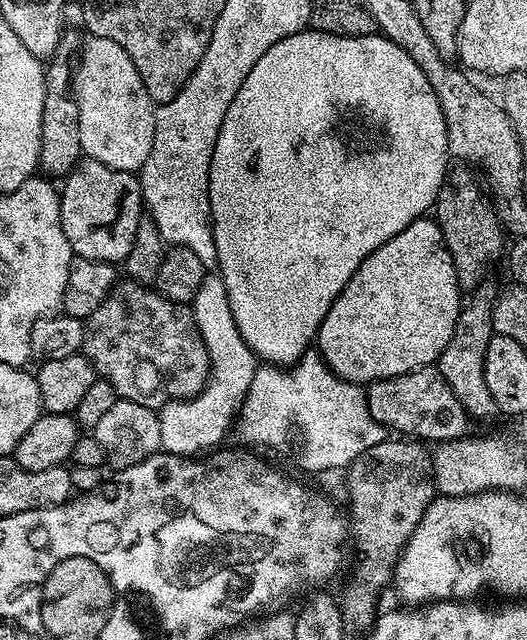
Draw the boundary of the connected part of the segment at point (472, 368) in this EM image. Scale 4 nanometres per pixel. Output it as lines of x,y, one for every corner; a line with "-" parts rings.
483,284
473,291
474,298
465,303
460,312
460,316
456,320
456,328
452,332
452,340
448,340
448,348
444,348
444,352
438,357
436,369
444,376
444,380
448,380
448,384
454,392
456,398
460,400
462,407
465,408
467,415
471,419
479,418
480,421
486,422
489,418
499,417
500,411
496,400
492,400
492,392
488,392
488,384
484,380
484,360
488,352
488,344
494,339
494,325
492,324
494,312
494,300
496,290
490,287
490,284

